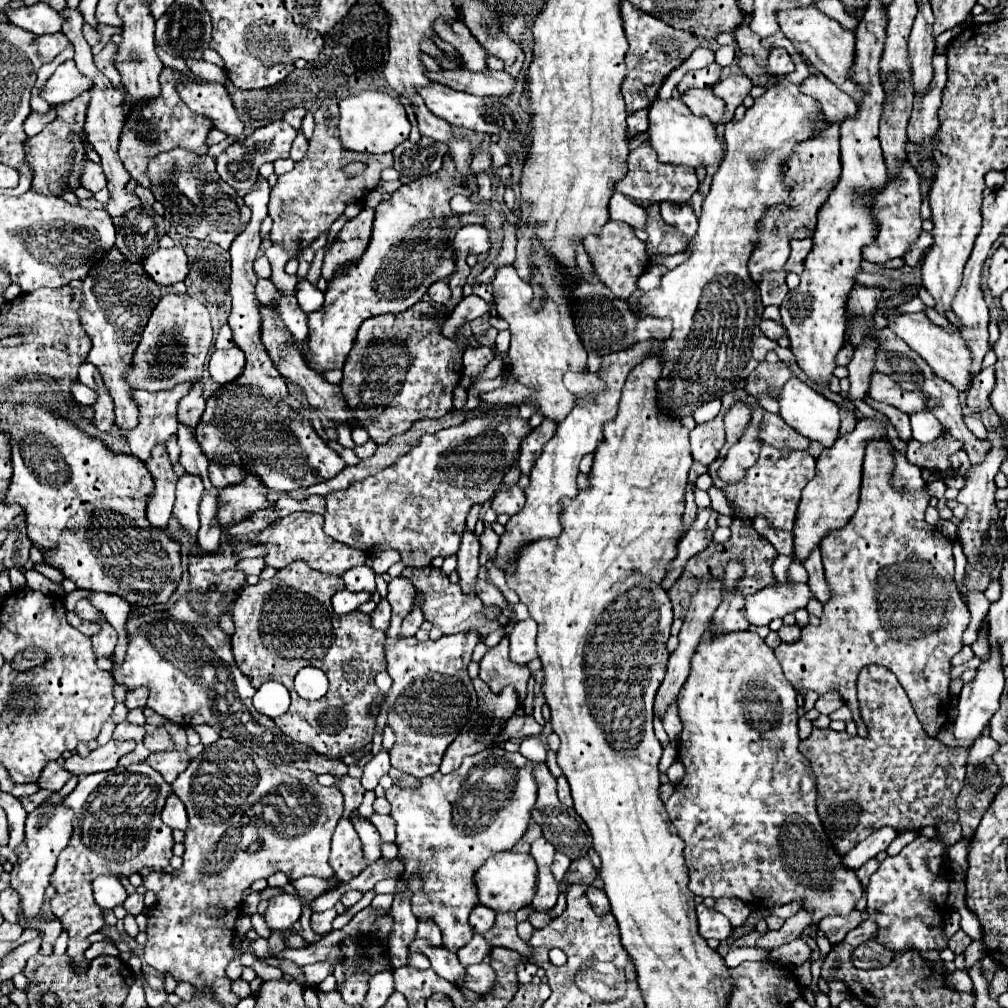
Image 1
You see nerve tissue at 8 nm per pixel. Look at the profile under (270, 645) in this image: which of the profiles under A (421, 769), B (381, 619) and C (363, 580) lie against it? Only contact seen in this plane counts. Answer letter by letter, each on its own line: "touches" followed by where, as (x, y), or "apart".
A: touches (384, 650)
B: touches (373, 627)
C: touches (343, 581)

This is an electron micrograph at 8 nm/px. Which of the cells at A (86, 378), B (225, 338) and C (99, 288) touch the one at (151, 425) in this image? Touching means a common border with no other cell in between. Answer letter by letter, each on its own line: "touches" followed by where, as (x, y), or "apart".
A: apart
B: apart
C: touches (138, 413)

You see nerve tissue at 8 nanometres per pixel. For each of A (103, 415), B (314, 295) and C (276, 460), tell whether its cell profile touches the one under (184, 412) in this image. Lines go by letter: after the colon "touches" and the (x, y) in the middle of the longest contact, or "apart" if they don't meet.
A: apart
B: apart
C: touches (200, 419)

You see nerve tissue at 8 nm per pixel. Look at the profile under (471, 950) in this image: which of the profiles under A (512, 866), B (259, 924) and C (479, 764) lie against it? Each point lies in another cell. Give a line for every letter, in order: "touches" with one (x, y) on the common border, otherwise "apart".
A: apart
B: apart
C: touches (465, 944)

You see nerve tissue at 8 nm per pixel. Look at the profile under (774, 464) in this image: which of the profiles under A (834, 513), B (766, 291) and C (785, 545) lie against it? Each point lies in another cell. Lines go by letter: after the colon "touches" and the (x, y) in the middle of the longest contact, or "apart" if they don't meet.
A: touches (799, 502)
B: apart
C: touches (770, 523)

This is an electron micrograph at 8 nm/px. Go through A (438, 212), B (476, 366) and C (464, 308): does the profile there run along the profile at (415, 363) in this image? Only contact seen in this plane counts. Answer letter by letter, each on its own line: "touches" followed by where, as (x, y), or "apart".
A: touches (372, 317)
B: touches (462, 362)
C: touches (443, 335)

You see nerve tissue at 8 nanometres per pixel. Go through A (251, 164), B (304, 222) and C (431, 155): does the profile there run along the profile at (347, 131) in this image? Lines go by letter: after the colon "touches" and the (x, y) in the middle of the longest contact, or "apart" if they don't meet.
A: apart
B: touches (357, 151)
C: touches (399, 144)

